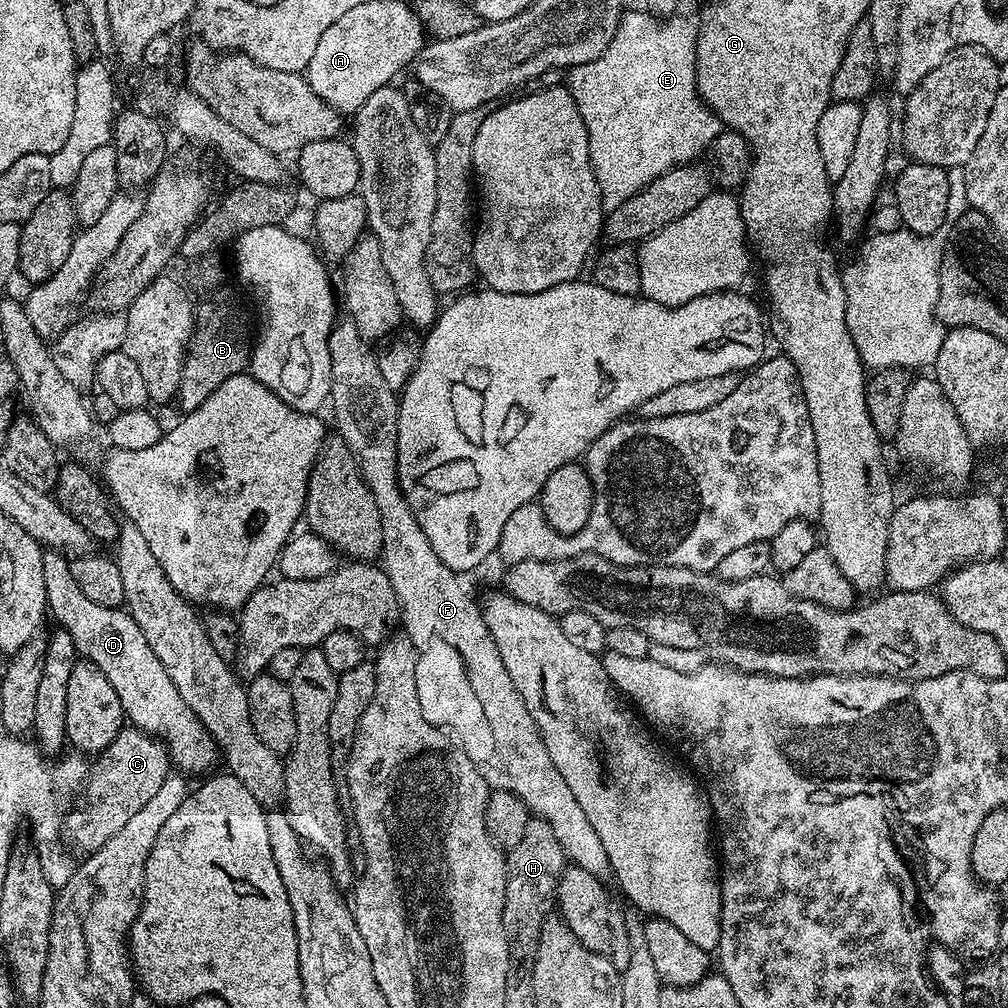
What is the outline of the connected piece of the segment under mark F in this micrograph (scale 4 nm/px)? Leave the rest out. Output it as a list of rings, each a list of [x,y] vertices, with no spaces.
[[[351,318],[337,319],[332,326],[328,345],[332,371],[330,409],[332,408],[332,416],[336,419],[336,428],[340,431],[337,432],[339,439],[343,440],[345,446],[354,454],[362,478],[370,494],[374,494],[374,502],[378,502],[384,543],[382,567],[390,578],[390,586],[394,586],[394,594],[400,603],[403,631],[416,648],[418,706],[422,706],[426,722],[440,729],[460,751],[468,755],[489,789],[509,792],[522,798],[533,817],[550,822],[554,836],[564,847],[565,857],[575,867],[586,870],[586,874],[594,874],[594,878],[607,881],[612,876],[610,858],[606,858],[606,850],[602,850],[602,842],[594,831],[594,826],[590,826],[582,806],[578,806],[578,798],[574,798],[570,786],[566,786],[566,778],[558,774],[558,766],[554,766],[554,758],[550,758],[550,750],[546,750],[546,742],[534,718],[530,718],[530,710],[526,710],[522,694],[518,694],[510,674],[506,674],[506,665],[502,662],[502,654],[498,654],[498,646],[494,646],[494,638],[484,621],[481,605],[472,597],[472,592],[464,581],[467,579],[450,566],[446,566],[446,562],[442,562],[438,554],[434,554],[430,538],[422,534],[422,526],[418,526],[418,518],[410,502],[404,497],[398,478],[400,401],[398,394],[390,390],[390,386],[386,386],[382,370],[378,370],[378,356],[375,351],[372,353],[373,345],[360,337],[358,326]]]

